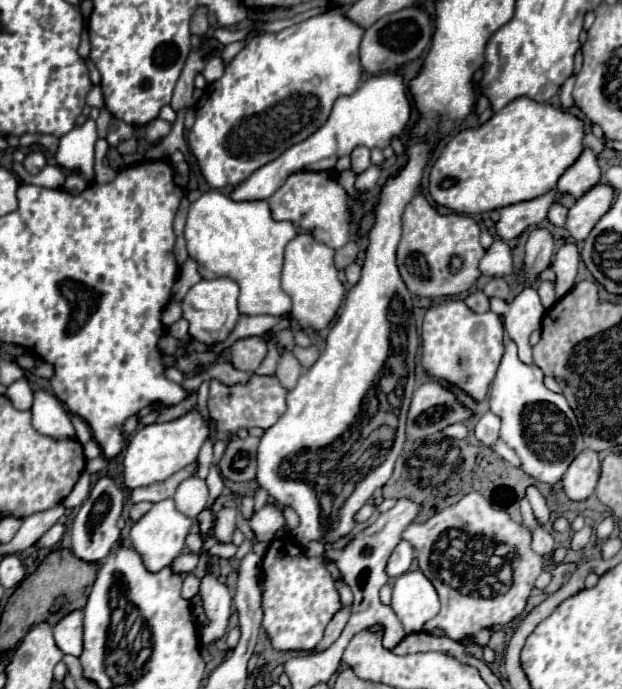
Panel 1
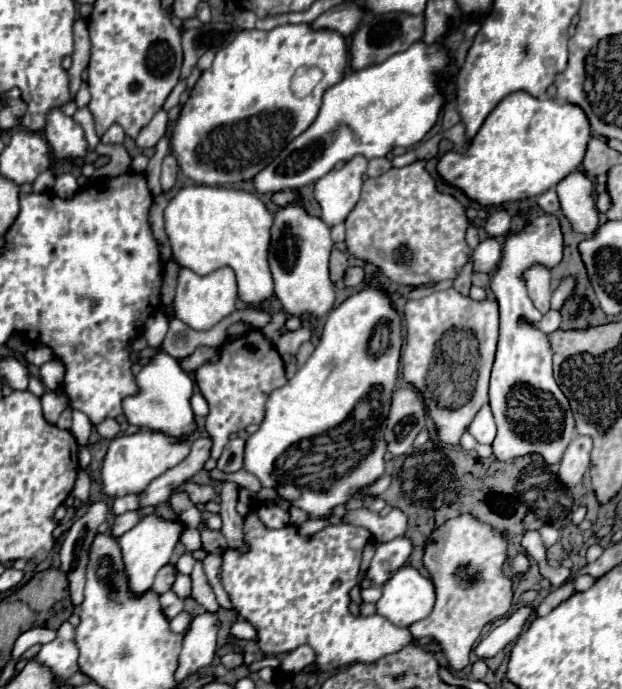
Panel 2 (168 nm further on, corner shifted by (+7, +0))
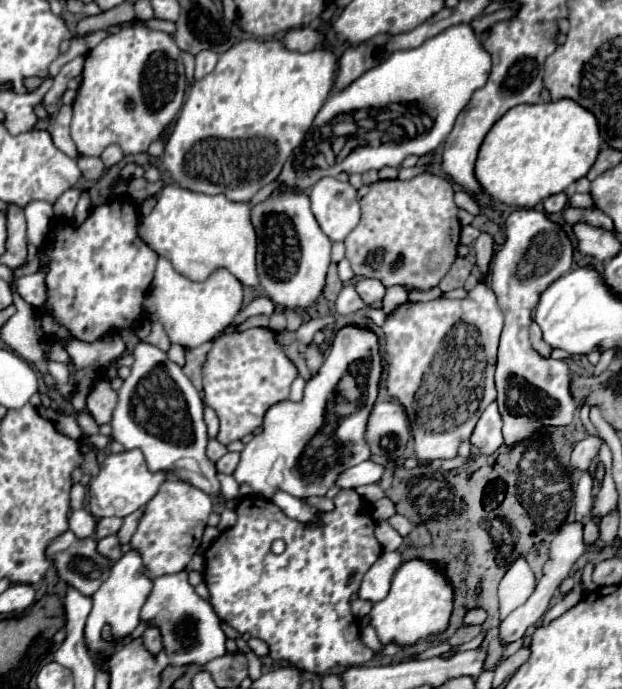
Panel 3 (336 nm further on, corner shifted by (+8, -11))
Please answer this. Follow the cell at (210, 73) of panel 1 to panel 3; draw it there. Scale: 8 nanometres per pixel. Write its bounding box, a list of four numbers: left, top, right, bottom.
[195,51,217,79]

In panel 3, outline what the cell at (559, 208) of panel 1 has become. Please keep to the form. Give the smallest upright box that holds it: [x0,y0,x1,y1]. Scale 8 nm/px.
[543,193,567,213]

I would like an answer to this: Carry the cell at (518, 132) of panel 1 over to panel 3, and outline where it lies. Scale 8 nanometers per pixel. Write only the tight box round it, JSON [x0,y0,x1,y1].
[475,99,601,207]

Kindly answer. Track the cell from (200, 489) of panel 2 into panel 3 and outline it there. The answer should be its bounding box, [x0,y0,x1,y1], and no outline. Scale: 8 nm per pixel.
[129,481,213,579]

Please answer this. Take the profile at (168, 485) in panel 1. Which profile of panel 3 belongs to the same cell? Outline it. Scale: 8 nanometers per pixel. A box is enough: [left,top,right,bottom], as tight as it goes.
[95,517,123,539]

